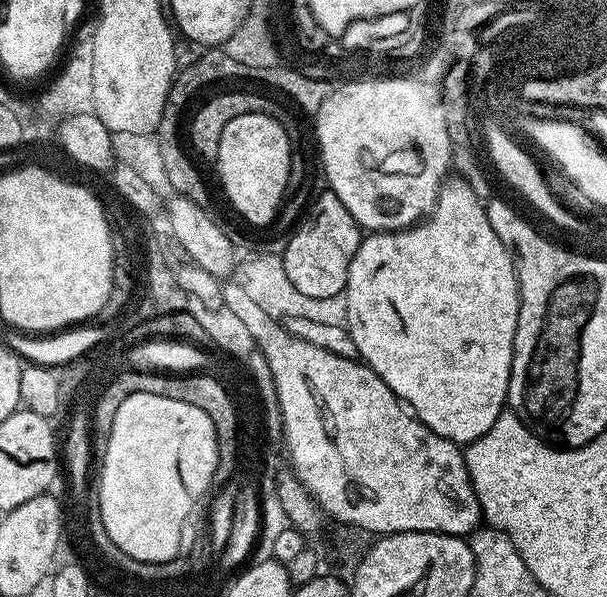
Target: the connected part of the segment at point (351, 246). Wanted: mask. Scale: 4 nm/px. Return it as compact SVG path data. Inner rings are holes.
M331 191L318 193L315 200L309 209L309 218L289 237L283 254L287 279L303 295L311 295L311 299L341 297L349 278L351 259L355 259L355 251L361 246L363 230L351 211L343 207L339 195Z

